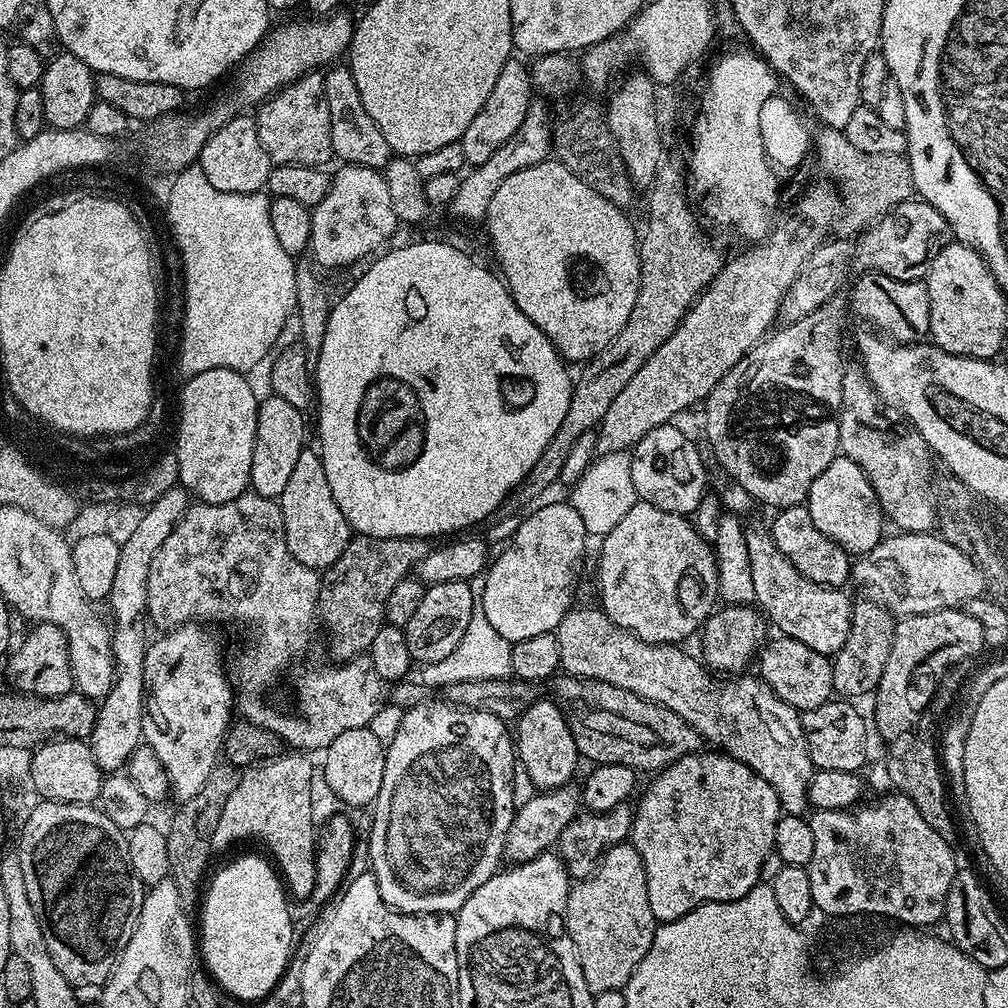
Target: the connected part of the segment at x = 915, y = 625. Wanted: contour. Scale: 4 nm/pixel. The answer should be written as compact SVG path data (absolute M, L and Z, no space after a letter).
M963 607L958 608L943 608L937 612L931 612L930 614L918 614L917 616L905 616L895 621L896 629L893 634L893 646L890 647L890 656L886 661L885 670L882 672L881 680L878 682L874 691L874 699L876 698L876 724L874 720L874 728L880 731L880 736L887 742L896 742L904 736L916 723L921 722L922 717L925 715L926 703L928 700L929 692L932 692L933 684L936 684L937 677L944 672L944 668L947 668L948 664L952 665L952 660L958 660L961 657L969 656L968 652L976 651L980 645L980 630L982 628L982 622L978 622L978 618L974 618Z

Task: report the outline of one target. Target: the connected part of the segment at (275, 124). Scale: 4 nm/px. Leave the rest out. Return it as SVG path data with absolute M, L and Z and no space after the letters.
M319 71L308 72L301 80L287 84L279 92L268 97L263 104L255 109L258 138L262 138L262 146L266 150L269 160L273 165L297 164L318 168L327 165L327 160L333 159L332 143L330 142L330 110L326 106L326 90L324 78Z

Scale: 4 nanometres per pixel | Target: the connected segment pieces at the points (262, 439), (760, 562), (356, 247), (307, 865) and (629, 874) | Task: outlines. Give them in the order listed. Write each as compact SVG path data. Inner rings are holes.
M274 394L259 401L256 409L256 437L254 438L254 458L250 462L250 488L262 498L276 500L286 490L290 473L298 463L298 454L306 447L304 440L304 416L299 408L290 406L286 398Z
M767 523L764 524L748 524L745 527L746 548L750 557L750 572L753 575L755 603L763 612L763 615L769 620L769 623L775 624L776 629L781 635L794 638L809 646L812 650L826 657L833 657L846 642L848 632L851 626L851 614L853 601L849 599L843 589L830 587L822 587L821 584L810 582L804 575L799 574L794 569L790 560L786 558L780 551L778 546L774 546L774 538L772 537L772 529Z
M343 165L331 177L326 198L312 209L310 254L319 267L348 266L378 249L399 227L390 190L379 169Z
M285 754L245 767L238 786L222 806L222 818L218 818L212 835L212 851L216 854L243 840L264 844L263 851L274 861L287 891L296 895L297 901L314 890L318 839L317 825L312 825L312 764L304 756Z
M631 842L611 848L606 858L602 858L598 870L594 870L594 874L590 874L585 880L575 881L569 887L564 925L568 927L568 933L576 947L586 986L594 994L623 990L642 958L646 958L646 950L650 950L658 927L654 910L650 910L650 894L646 894L646 870L642 866L638 850Z

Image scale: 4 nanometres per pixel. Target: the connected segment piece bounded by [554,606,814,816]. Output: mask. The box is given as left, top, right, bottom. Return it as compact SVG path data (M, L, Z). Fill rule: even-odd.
M599 606L593 608L579 608L573 607L569 610L562 621L559 622L554 635L558 638L559 658L561 669L569 676L578 676L582 680L601 680L610 686L618 686L622 690L630 690L634 694L638 694L642 698L646 698L655 704L666 706L666 710L674 710L674 714L678 714L678 718L685 720L688 725L696 731L705 741L708 740L713 749L719 750L727 755L732 756L738 762L742 762L746 766L750 766L750 770L754 770L754 774L758 774L762 778L766 778L766 782L770 782L770 786L774 786L774 790L780 799L781 809L790 816L804 816L809 811L810 805L808 802L808 787L812 781L812 759L808 753L808 743L806 742L806 734L804 727L800 721L801 713L797 712L795 708L791 708L788 703L781 696L777 696L776 691L768 684L765 684L760 679L759 675L752 674L736 674L731 678L714 678L713 673L699 659L696 660L692 656L687 656L683 652L683 647L680 644L644 644L637 636L630 632L623 632L609 616L604 612L604 609Z

